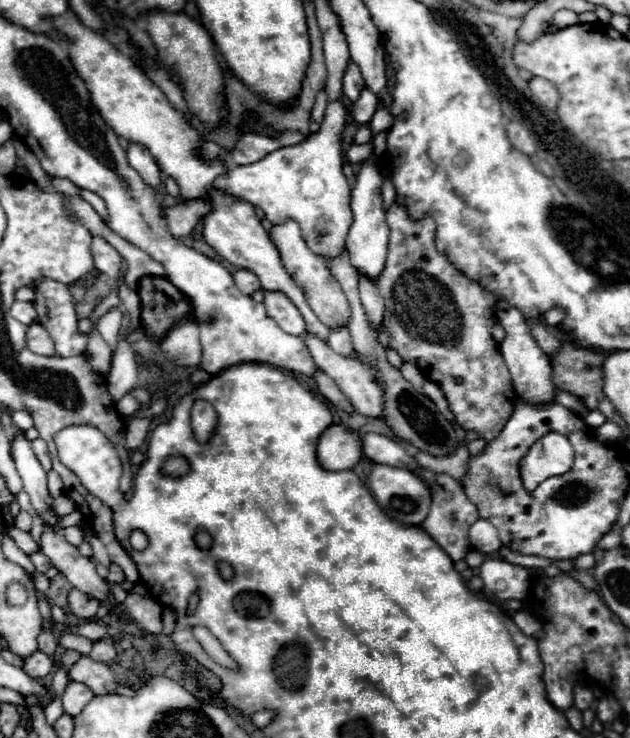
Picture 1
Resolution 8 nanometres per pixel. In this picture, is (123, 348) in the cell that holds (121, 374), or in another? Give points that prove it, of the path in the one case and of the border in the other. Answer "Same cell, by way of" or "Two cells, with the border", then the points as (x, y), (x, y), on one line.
Same cell, by way of (124, 361)

